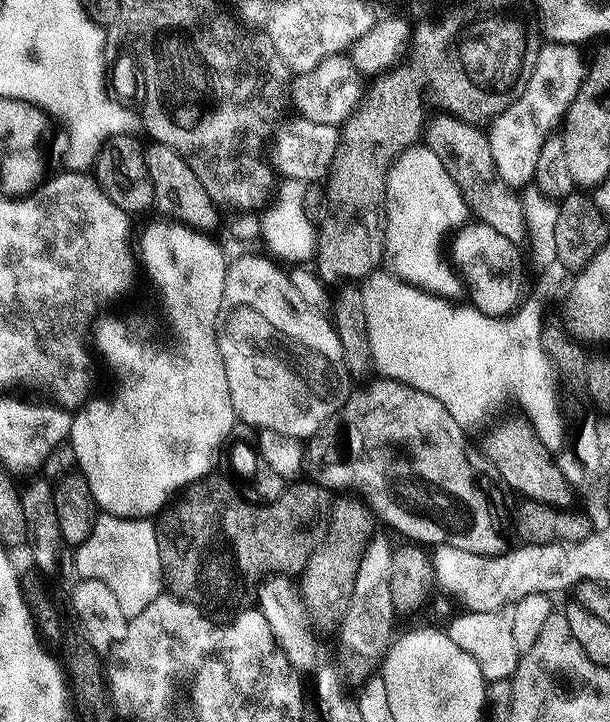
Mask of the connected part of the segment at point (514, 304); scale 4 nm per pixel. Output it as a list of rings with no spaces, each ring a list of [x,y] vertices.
[[[481,222],[465,223],[455,236],[450,263],[463,279],[471,307],[489,318],[504,318],[515,313],[522,300],[520,291],[524,288],[524,266],[526,268],[521,249],[509,238],[504,238],[497,230]]]

